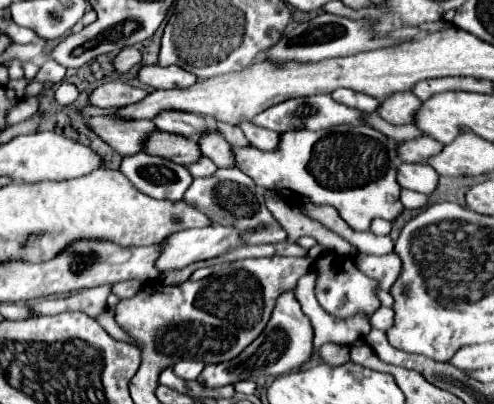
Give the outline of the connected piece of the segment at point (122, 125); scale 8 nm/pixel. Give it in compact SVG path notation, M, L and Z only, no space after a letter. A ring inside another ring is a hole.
M92 116L88 122L120 156L142 152L146 138L158 130L148 120L118 120L116 116Z

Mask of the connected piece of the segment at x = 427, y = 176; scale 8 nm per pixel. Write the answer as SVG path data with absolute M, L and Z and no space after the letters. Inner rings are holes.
M402 164L398 168L398 182L406 190L422 192L422 194L432 194L438 186L440 174L434 172L430 164Z

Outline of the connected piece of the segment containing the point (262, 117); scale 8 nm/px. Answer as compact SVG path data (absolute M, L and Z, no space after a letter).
M320 94L320 96L308 96L308 98L296 98L296 100L286 100L282 104L276 104L264 112L260 112L252 122L256 126L274 130L278 134L288 132L288 130L320 130L320 128L332 128L340 124L364 124L364 112L356 108L348 108L344 104L338 104L332 100L330 94Z

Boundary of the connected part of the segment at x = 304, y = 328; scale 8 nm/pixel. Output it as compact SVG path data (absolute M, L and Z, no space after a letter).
M284 292L276 302L276 308L274 308L272 318L266 324L264 332L248 348L244 348L244 352L240 356L236 356L234 360L224 362L224 364L208 364L202 370L198 380L210 388L218 388L218 386L234 384L240 380L258 380L264 376L282 376L282 374L302 366L304 362L308 362L312 358L312 354L314 354L312 324L304 316L304 312L300 310L300 304L296 302L294 292Z

